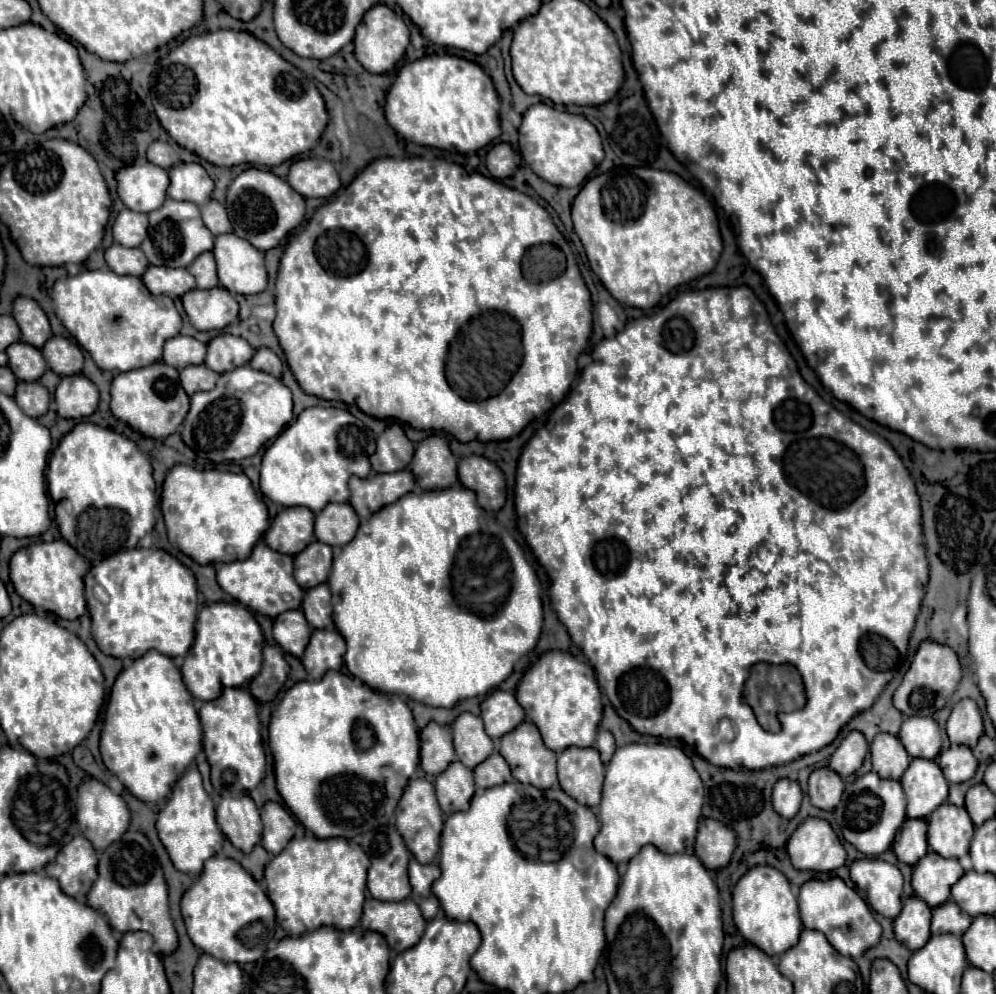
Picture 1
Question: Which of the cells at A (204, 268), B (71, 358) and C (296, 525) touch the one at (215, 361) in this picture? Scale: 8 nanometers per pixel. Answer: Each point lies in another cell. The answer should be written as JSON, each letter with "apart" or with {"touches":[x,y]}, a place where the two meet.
{"A":"apart","B":"apart","C":"apart"}

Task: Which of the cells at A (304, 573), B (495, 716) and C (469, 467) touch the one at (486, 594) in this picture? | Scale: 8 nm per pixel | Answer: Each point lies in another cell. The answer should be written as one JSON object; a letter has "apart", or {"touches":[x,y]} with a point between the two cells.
{"A":{"touches":[331,567]},"B":{"touches":[491,691]},"C":{"touches":[476,498]}}

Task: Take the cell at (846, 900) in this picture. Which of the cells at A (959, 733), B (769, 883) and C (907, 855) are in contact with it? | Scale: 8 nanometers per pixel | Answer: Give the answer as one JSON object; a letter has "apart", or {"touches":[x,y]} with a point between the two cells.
{"A":"apart","B":{"touches":[798,910]},"C":"apart"}

